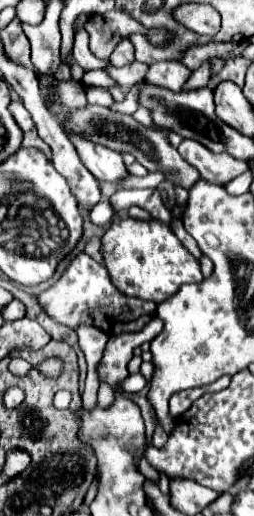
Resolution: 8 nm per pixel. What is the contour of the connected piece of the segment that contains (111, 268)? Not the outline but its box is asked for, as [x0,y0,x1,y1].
[101,217,203,303]

